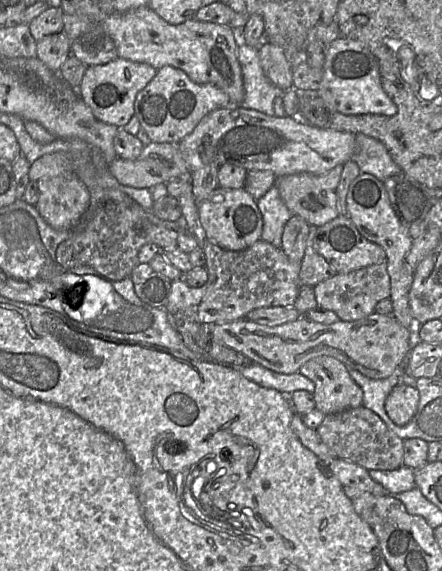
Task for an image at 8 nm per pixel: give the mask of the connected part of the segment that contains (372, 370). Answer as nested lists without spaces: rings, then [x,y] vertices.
[[[377,312],[361,320],[339,320],[332,324],[322,324],[300,317],[277,326],[263,325],[245,318],[202,325],[216,341],[241,352],[253,363],[282,374],[297,373],[307,361],[320,356],[330,356],[370,379],[386,379],[405,365],[414,344],[414,330],[402,326],[392,315]]]

